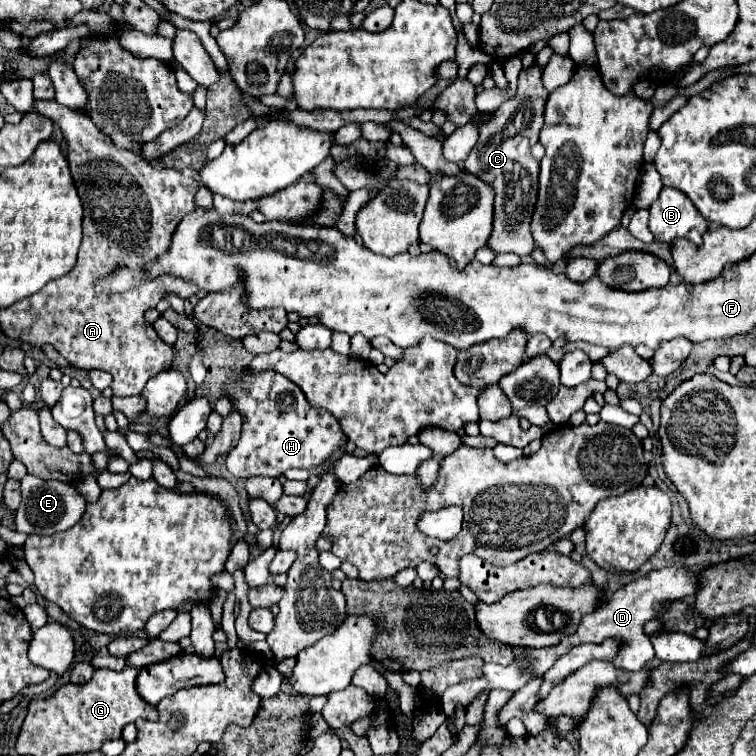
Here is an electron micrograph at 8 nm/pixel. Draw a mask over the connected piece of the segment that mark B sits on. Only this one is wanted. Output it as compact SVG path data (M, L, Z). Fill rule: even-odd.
M663 188L649 212L649 228L659 242L687 238L701 244L701 236L709 230L709 220L703 220L703 216L695 212L695 204L675 188Z

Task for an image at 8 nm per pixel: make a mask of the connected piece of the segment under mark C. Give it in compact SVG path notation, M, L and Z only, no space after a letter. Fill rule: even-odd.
M537 62L523 68L517 82L517 96L503 102L479 128L479 140L465 160L465 170L489 182L495 190L495 222L489 246L497 254L515 252L517 256L527 256L535 248L529 222L537 200L539 162L531 156L531 146L539 140L539 132L543 128L543 108L547 96L549 92L541 82L541 68Z

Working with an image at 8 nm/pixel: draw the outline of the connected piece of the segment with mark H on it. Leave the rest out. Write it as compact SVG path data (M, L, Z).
M239 374L227 380L227 392L235 396L235 406L245 418L239 444L227 454L227 470L233 476L281 476L287 468L309 470L321 466L343 442L335 416L323 412L323 408L311 408L299 386L281 374Z

